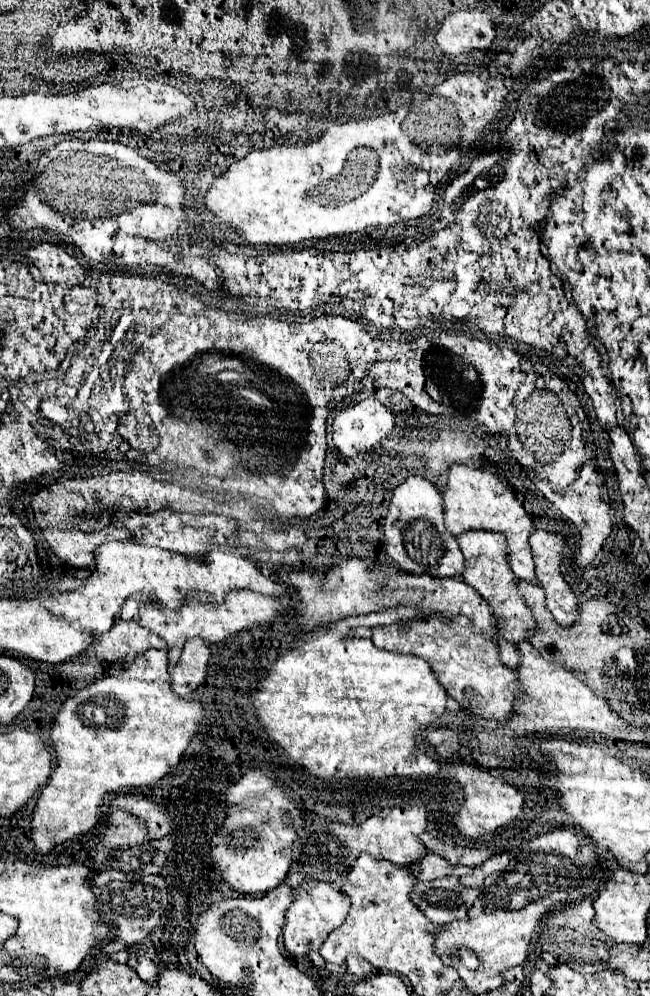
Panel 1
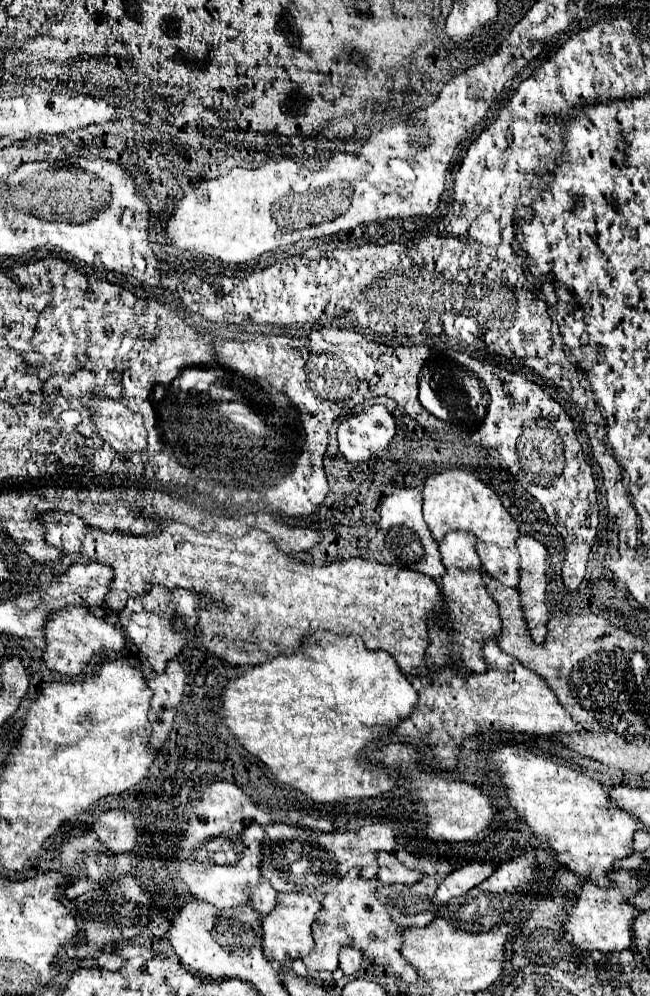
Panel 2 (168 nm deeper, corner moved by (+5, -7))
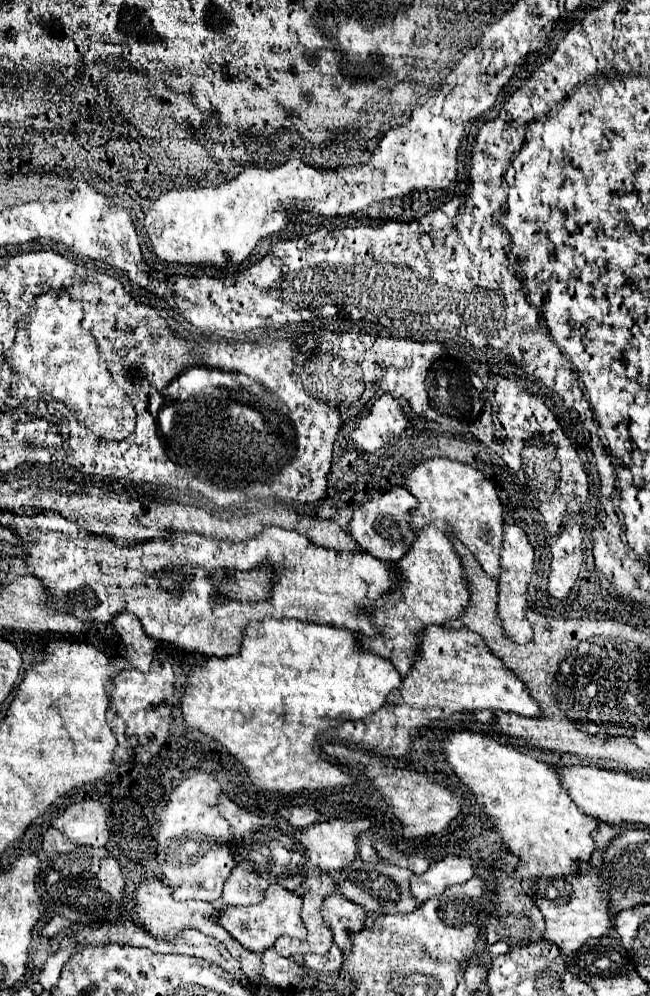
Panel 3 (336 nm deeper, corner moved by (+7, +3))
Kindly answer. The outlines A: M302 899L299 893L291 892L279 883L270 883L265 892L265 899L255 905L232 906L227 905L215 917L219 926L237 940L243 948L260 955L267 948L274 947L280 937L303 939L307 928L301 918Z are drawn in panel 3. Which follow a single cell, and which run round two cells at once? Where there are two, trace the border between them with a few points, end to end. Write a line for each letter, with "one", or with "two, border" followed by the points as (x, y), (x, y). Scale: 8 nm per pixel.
A: one

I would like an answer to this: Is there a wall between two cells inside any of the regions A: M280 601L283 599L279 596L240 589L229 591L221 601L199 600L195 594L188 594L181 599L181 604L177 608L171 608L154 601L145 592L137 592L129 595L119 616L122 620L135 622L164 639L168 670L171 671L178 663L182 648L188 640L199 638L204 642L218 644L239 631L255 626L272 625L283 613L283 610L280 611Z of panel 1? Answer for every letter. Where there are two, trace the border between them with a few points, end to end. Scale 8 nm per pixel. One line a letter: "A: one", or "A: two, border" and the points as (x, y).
A: one

